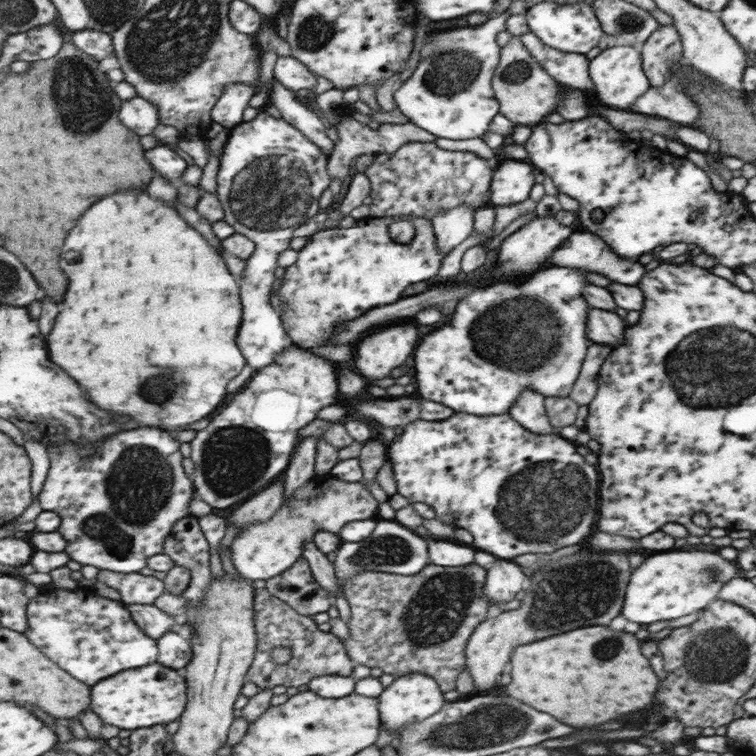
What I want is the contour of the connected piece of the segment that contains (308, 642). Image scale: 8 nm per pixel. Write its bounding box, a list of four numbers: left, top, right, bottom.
[248,588,355,690]

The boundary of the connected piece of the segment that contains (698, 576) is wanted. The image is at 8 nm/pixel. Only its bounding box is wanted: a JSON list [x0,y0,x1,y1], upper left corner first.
[621,550,735,624]

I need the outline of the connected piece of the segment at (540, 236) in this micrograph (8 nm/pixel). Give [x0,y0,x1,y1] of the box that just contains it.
[497,216,571,280]

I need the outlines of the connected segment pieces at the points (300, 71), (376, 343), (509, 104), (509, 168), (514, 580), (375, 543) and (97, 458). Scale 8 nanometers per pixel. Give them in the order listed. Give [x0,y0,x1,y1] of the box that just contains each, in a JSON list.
[[272,57,316,92],[355,326,417,378],[492,36,563,126],[488,161,533,206],[484,560,526,606],[332,518,430,624],[39,427,195,574]]

